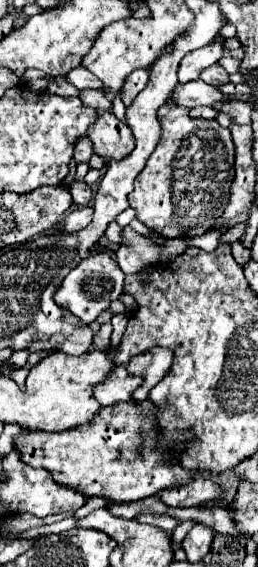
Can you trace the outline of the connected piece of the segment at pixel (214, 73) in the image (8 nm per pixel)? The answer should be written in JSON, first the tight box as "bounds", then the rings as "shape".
{"bounds":[200,64,230,86],"shape":[[[214,64],[214,66],[206,68],[206,70],[200,74],[200,78],[202,78],[204,82],[208,82],[208,84],[214,84],[214,86],[220,86],[220,84],[230,82],[230,74],[228,74],[220,64]]]}

